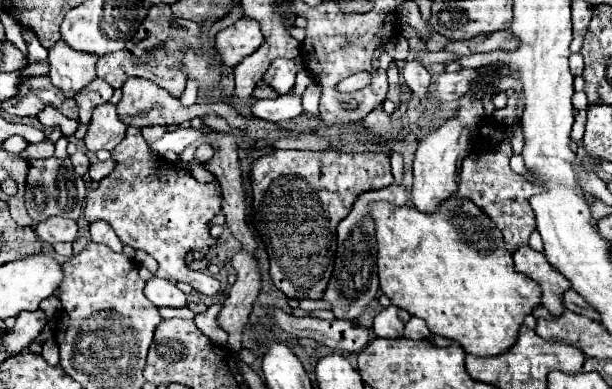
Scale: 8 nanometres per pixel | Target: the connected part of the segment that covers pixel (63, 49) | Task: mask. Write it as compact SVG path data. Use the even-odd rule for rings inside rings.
M59 40L49 50L49 80L67 96L73 98L79 94L89 82L97 78L95 64L99 56L95 54L83 54L73 48L69 48L63 40Z

